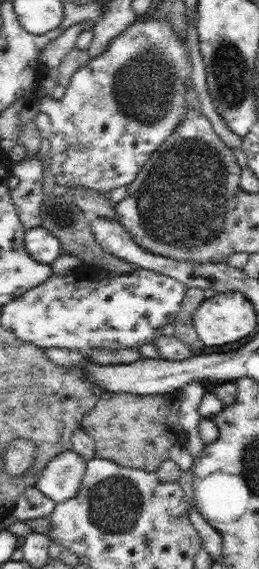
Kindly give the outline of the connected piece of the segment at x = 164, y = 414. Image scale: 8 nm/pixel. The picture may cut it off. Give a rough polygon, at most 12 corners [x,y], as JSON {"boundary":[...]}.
{"boundary":[[104,392],[81,421],[95,457],[156,472],[172,395]]}

